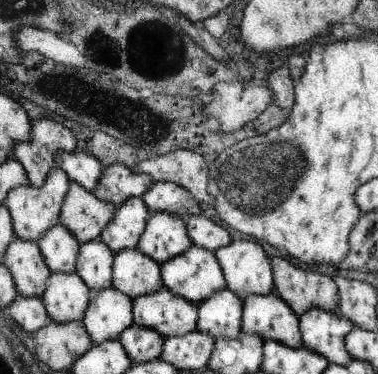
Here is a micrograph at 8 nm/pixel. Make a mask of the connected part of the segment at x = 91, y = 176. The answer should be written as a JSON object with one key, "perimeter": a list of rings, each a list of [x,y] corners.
{"perimeter":[[[79,148],[68,153],[67,151],[59,151],[55,156],[57,168],[63,169],[70,177],[70,180],[80,184],[89,192],[95,192],[102,178],[102,165],[95,156],[90,153],[81,151]]]}

